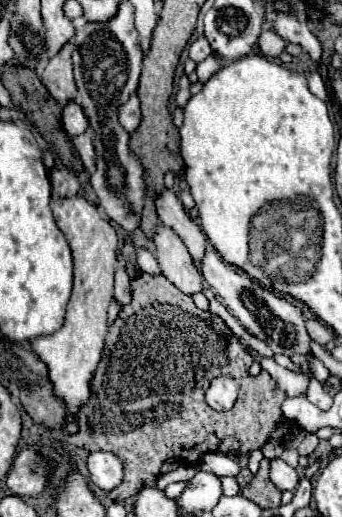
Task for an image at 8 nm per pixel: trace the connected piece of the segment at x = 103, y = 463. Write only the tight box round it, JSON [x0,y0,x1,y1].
[88,451,124,491]

